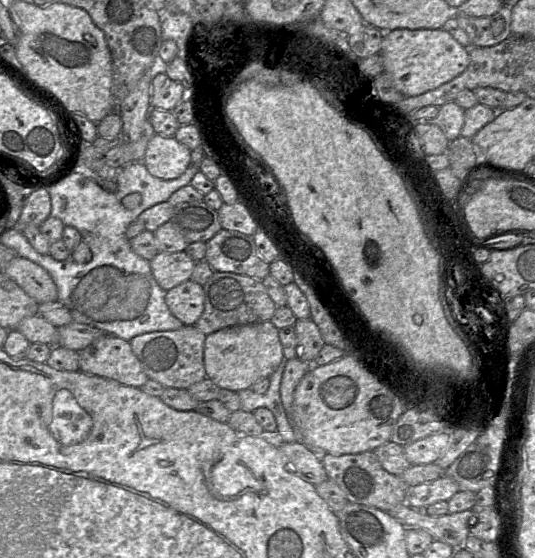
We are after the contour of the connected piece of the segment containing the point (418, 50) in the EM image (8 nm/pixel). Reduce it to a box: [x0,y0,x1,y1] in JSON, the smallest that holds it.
[380,28,469,97]

